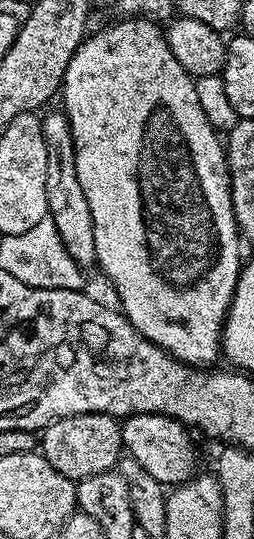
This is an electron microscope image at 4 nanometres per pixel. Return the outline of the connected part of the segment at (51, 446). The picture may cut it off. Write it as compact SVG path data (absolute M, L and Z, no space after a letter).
M106 412L75 414L49 424L39 436L39 451L59 474L74 482L91 478L91 474L112 472L123 456L121 425Z

